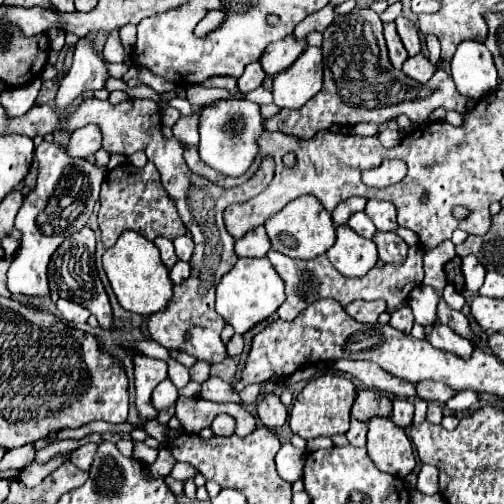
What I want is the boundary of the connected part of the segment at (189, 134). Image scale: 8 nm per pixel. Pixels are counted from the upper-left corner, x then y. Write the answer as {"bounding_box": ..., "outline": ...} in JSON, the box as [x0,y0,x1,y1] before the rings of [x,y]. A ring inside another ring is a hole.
{"bounding_box":[172,111,198,145],"outline":[[[192,111],[190,117],[182,117],[172,127],[174,137],[188,145],[198,145],[198,111]]]}

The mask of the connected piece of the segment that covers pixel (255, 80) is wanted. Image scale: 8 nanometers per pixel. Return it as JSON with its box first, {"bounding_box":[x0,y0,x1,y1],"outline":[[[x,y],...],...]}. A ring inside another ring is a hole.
{"bounding_box":[238,63,266,93],"outline":[[[260,63],[248,65],[248,67],[244,69],[244,73],[242,73],[242,77],[238,79],[238,91],[248,93],[248,91],[258,89],[258,87],[262,85],[264,77],[266,77],[266,73],[264,73],[264,69],[262,69]]]}

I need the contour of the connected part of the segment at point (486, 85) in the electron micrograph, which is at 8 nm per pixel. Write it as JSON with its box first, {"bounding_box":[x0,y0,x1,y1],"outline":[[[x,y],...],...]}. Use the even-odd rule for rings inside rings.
{"bounding_box":[450,41,498,99],"outline":[[[462,41],[450,63],[450,75],[460,95],[468,99],[486,97],[498,87],[492,53],[478,41]]]}

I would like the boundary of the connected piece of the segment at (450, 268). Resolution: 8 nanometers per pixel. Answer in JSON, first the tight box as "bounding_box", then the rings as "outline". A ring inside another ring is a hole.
{"bounding_box":[446,257,464,291],"outline":[[[454,257],[448,265],[446,265],[446,277],[448,277],[448,283],[454,285],[456,291],[464,291],[464,275],[462,275],[462,259],[460,257]]]}

